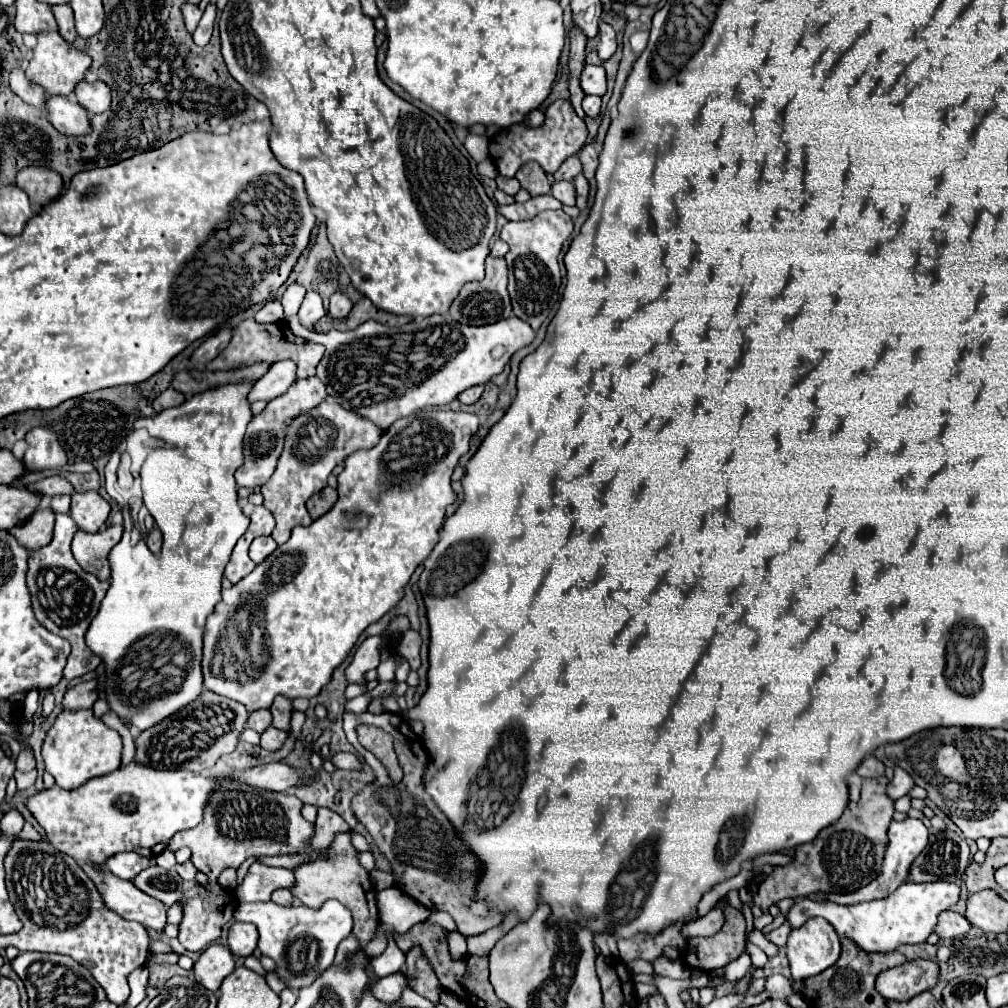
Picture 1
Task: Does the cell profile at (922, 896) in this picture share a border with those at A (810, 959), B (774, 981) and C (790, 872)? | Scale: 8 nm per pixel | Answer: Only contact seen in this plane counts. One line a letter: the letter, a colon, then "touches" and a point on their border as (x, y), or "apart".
A: touches (823, 919)
B: apart
C: touches (808, 896)

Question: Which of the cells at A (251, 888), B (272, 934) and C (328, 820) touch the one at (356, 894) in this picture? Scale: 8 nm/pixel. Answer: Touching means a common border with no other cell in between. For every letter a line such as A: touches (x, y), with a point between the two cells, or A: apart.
A: touches (294, 878)
B: touches (338, 902)
C: touches (333, 838)

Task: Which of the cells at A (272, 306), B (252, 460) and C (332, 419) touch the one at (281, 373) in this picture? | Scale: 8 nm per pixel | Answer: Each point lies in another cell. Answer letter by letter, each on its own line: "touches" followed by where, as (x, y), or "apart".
A: apart
B: touches (283, 392)
C: apart

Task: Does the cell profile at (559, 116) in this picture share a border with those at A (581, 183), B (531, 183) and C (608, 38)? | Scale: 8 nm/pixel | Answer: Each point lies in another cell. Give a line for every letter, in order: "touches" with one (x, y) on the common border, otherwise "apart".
A: apart
B: touches (538, 164)
C: apart

